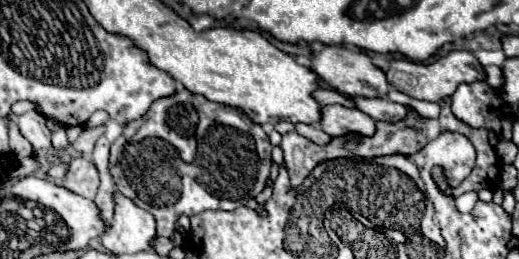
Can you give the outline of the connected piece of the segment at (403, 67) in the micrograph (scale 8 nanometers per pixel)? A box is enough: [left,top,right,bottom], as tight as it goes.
[385,51,483,101]

